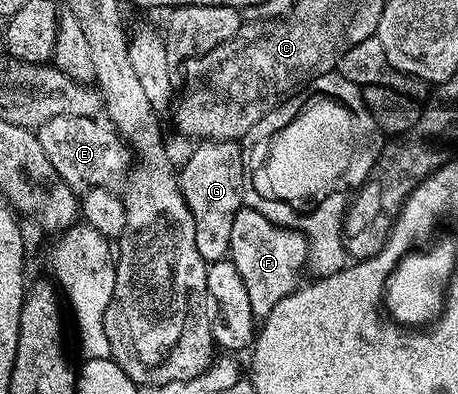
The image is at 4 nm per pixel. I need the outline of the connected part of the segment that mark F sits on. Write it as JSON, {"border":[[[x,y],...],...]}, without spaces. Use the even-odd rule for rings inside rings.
{"border":[[[248,207],[238,210],[231,223],[227,257],[232,261],[235,271],[239,271],[239,279],[243,279],[254,318],[264,319],[275,303],[279,303],[279,299],[291,295],[298,288],[302,280],[301,269],[303,273],[307,265],[307,256],[308,246],[299,230],[285,229],[271,223],[271,219]]]}

